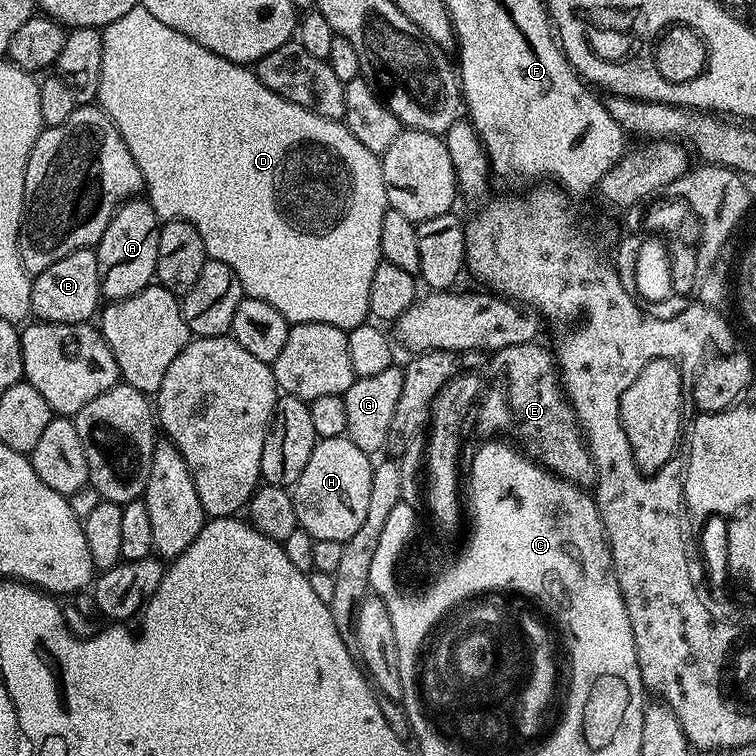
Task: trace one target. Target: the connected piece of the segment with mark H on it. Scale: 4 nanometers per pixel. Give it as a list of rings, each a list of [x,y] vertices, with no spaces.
[[[347,435],[317,439],[310,454],[310,462],[306,462],[306,470],[302,470],[302,474],[290,488],[296,523],[308,531],[313,540],[349,540],[362,526],[362,522],[366,522],[374,467],[373,461],[368,460],[371,460],[369,453],[358,450],[358,446],[354,446],[354,442]]]

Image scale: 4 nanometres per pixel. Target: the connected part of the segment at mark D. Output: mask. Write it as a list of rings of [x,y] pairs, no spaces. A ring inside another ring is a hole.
[[[137,6],[130,14],[122,14],[114,22],[102,29],[104,34],[104,53],[102,54],[102,78],[100,79],[99,107],[112,119],[114,126],[122,134],[138,170],[142,170],[146,198],[151,202],[156,215],[161,221],[189,220],[202,234],[209,257],[218,262],[226,262],[238,274],[244,287],[245,297],[253,296],[270,302],[274,310],[286,317],[289,325],[322,322],[338,326],[345,330],[357,328],[369,319],[368,303],[370,302],[370,282],[374,282],[374,270],[382,262],[380,243],[382,242],[382,218],[387,214],[388,199],[384,175],[380,165],[381,157],[375,152],[366,150],[358,138],[339,120],[322,118],[262,86],[251,67],[235,64],[210,50],[198,46],[186,34],[170,30],[150,10]]]

